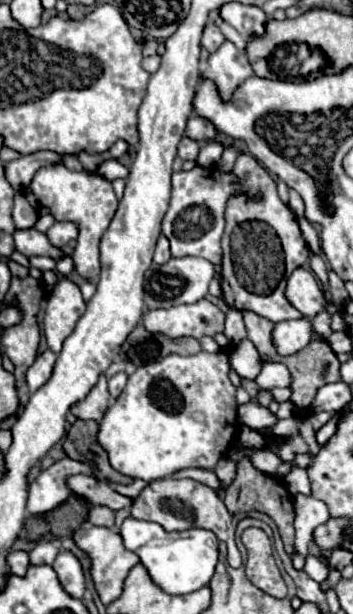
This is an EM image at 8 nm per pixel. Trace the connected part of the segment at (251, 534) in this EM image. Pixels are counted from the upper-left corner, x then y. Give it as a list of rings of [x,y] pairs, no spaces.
[[[246,528],[242,534],[242,544],[248,550],[246,576],[262,592],[274,598],[286,596],[286,584],[272,556],[272,542],[260,528]]]

